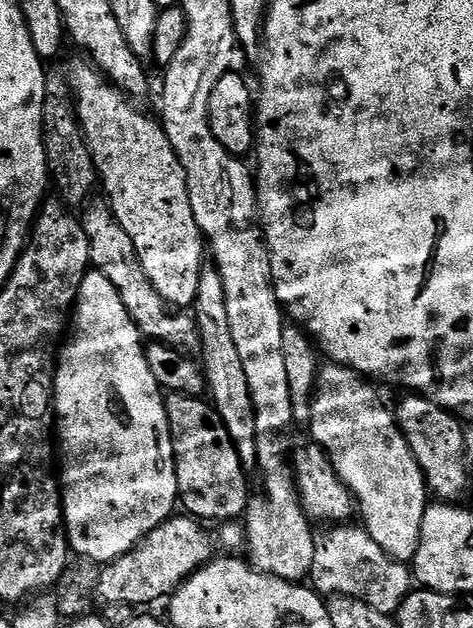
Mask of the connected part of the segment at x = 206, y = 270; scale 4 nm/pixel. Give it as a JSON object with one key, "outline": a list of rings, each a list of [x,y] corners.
{"outline":[[[204,262],[201,269],[201,281],[197,285],[197,297],[193,308],[195,324],[199,326],[199,341],[201,344],[201,366],[203,377],[207,380],[207,391],[215,412],[221,417],[229,437],[233,437],[233,445],[237,449],[237,457],[241,457],[244,471],[251,473],[259,466],[257,461],[257,425],[255,424],[255,406],[249,393],[249,381],[245,377],[245,368],[241,366],[241,357],[237,353],[237,345],[233,345],[233,333],[229,330],[229,312],[225,305],[225,284],[221,281],[221,273],[214,262]]]}

